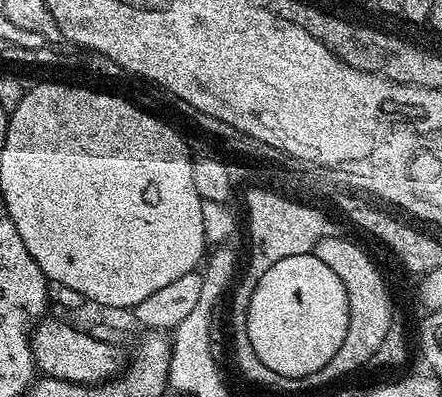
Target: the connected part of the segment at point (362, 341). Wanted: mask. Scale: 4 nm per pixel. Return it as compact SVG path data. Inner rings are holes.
M339 235L329 237L321 241L316 247L316 256L324 259L336 275L344 283L347 294L351 298L362 297L362 301L351 300L348 305L348 316L346 318L346 334L344 343L333 360L322 368L322 379L328 379L328 375L345 376L345 373L354 373L362 364L373 362L376 350L380 348L380 343L388 335L390 329L395 328L394 321L394 301L390 298L390 293L386 290L386 285L382 282L382 273L374 266L374 261L358 245L353 245L350 241L345 241L346 237Z

